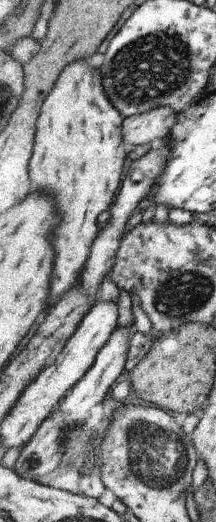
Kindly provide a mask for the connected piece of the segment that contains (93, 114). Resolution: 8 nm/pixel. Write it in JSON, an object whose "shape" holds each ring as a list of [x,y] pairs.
{"shape":[[[85,59],[70,63],[62,71],[61,78],[57,80],[55,87],[46,97],[42,116],[37,122],[29,175],[34,180],[34,192],[50,192],[56,196],[64,218],[62,224],[58,226],[58,236],[54,240],[54,248],[58,248],[58,268],[54,270],[54,300],[50,304],[50,309],[60,296],[79,283],[94,241],[101,231],[98,216],[112,208],[112,202],[123,183],[122,172],[124,172],[124,162],[129,150],[125,143],[125,116],[113,102],[110,102],[110,97],[104,90],[102,78],[100,68],[92,68]]]}

